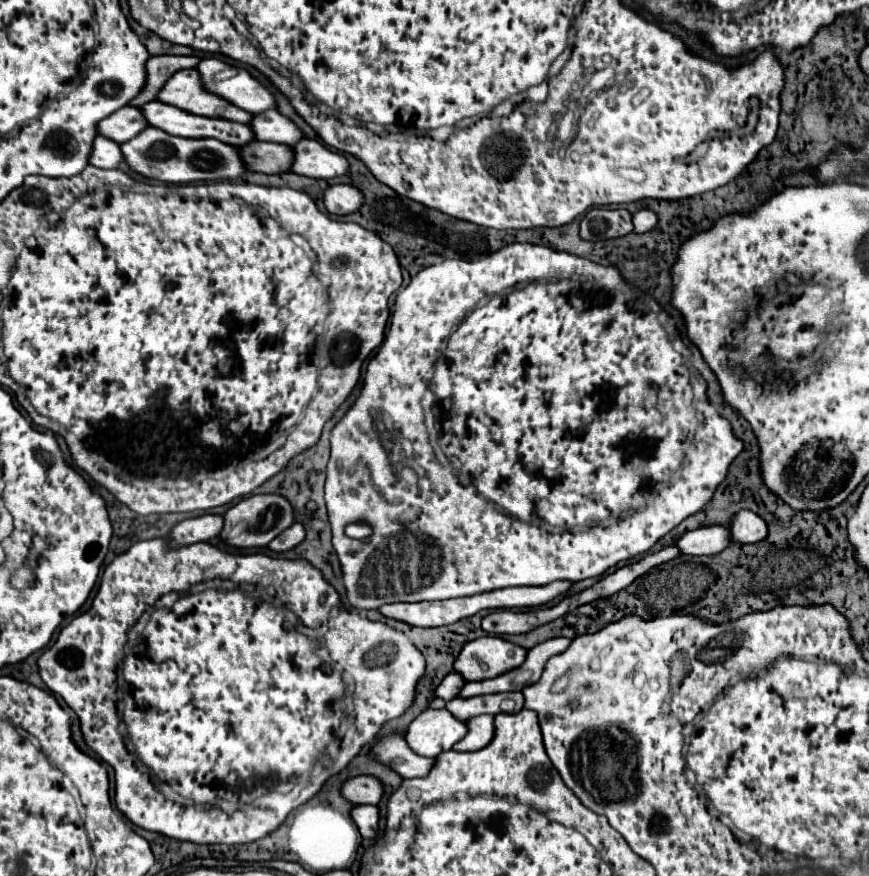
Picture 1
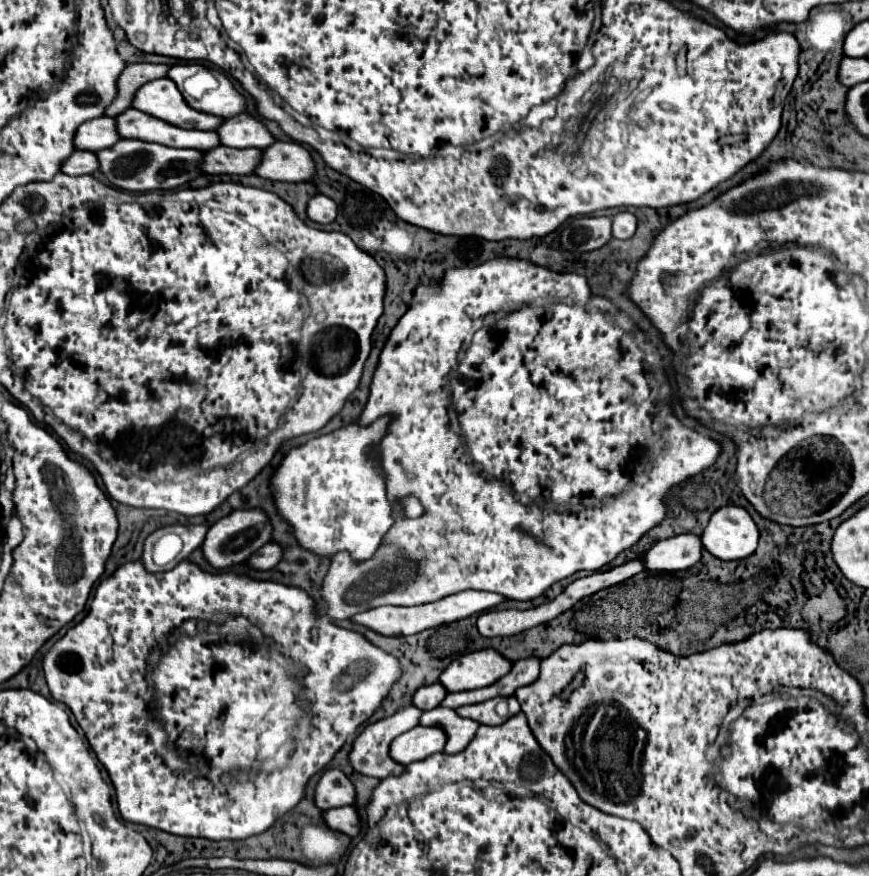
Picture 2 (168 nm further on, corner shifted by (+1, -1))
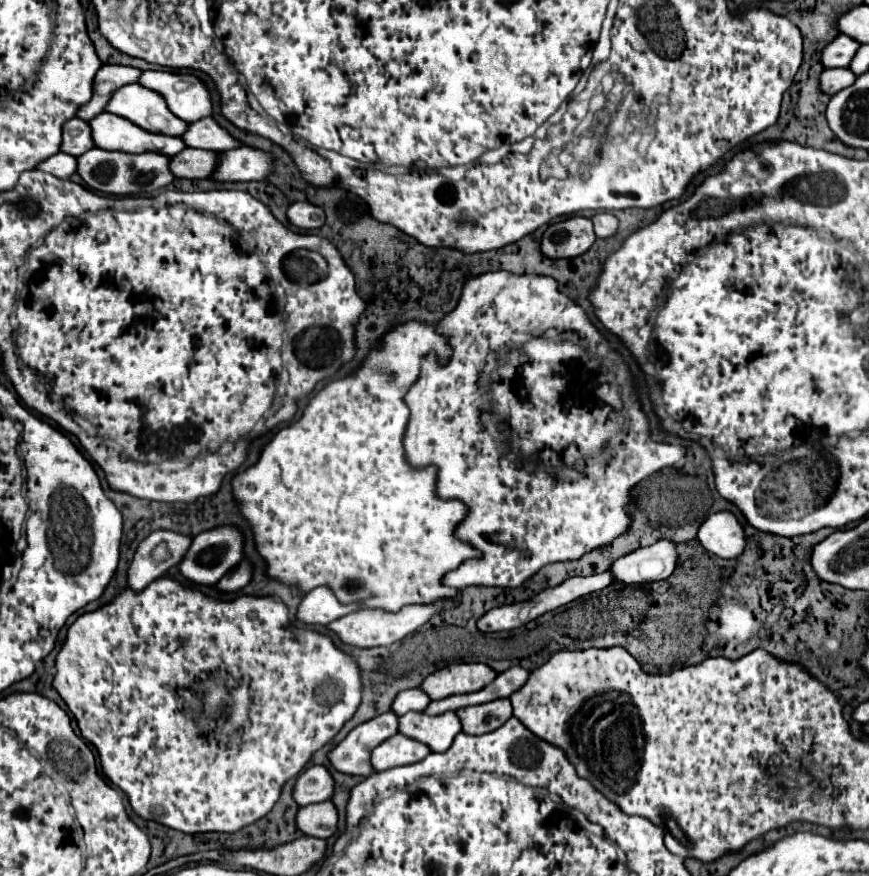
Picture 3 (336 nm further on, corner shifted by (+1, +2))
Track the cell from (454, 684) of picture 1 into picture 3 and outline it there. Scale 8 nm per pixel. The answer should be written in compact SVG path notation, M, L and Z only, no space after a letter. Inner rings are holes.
M418 687L418 689L406 689L400 691L392 703L392 711L396 711L396 715L404 715L408 711L424 711L430 705L432 699L428 699L428 695Z

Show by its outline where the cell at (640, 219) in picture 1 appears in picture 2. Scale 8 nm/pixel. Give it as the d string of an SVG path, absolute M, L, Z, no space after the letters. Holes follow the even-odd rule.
M620 212L612 218L612 236L626 240L632 238L636 232L636 218L630 212Z

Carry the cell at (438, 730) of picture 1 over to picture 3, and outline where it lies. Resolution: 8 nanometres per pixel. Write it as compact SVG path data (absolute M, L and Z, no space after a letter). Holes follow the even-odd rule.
M398 733L398 735L386 739L384 743L380 743L380 747L376 747L376 751L372 751L372 765L378 771L386 771L392 767L418 763L428 753L430 753L428 745Z

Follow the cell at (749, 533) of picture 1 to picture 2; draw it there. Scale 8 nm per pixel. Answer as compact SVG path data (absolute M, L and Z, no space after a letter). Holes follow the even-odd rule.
M724 506L712 514L700 538L718 560L744 560L756 550L758 528L744 508Z

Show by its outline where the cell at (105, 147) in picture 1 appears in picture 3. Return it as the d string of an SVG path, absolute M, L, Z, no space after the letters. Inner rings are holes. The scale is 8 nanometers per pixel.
M60 151L60 153L52 155L52 159L46 159L44 163L40 163L38 169L40 169L40 171L46 171L46 173L52 173L52 175L56 175L56 177L60 177L60 179L62 179L62 177L68 179L70 175L76 173L78 163L76 163L76 157Z

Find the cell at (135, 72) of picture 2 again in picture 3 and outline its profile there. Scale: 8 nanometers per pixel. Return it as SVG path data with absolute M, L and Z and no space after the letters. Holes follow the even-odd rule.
M124 65L100 67L100 71L96 73L96 79L94 79L94 97L90 99L90 103L80 107L78 117L88 121L88 119L94 119L96 115L104 113L114 91L118 91L124 85L136 83L140 79L140 75L142 75L142 69L136 69L136 67L124 67Z

